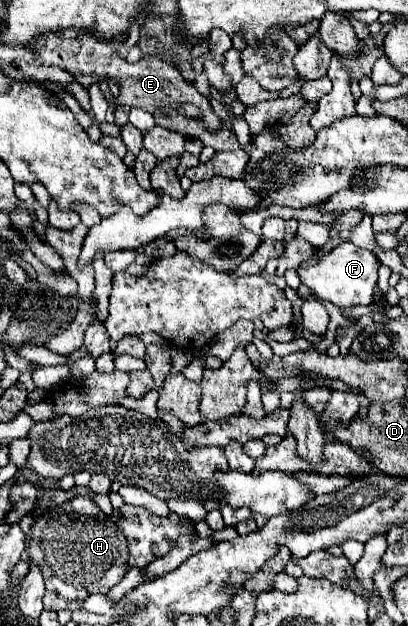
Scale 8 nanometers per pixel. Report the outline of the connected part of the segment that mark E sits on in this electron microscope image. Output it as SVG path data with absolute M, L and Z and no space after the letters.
M64 29L64 33L48 33L40 45L32 45L30 49L36 57L38 63L44 65L58 65L66 73L70 73L82 87L96 85L100 81L114 81L118 85L118 95L114 97L112 105L126 105L126 107L140 107L144 111L154 111L154 109L168 109L168 111L178 111L180 103L192 103L202 109L200 121L210 131L216 131L222 127L220 119L212 113L210 103L206 97L202 97L190 83L186 83L174 65L168 65L166 61L156 59L140 59L138 63L128 63L126 59L120 57L116 43L112 41L96 41L92 33L76 33L74 29Z

